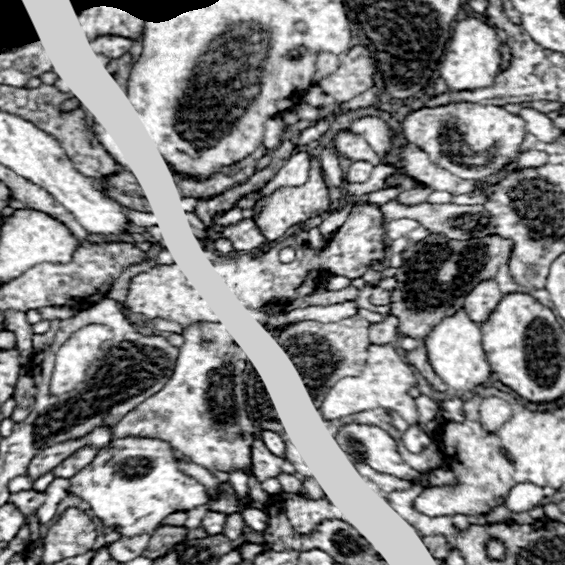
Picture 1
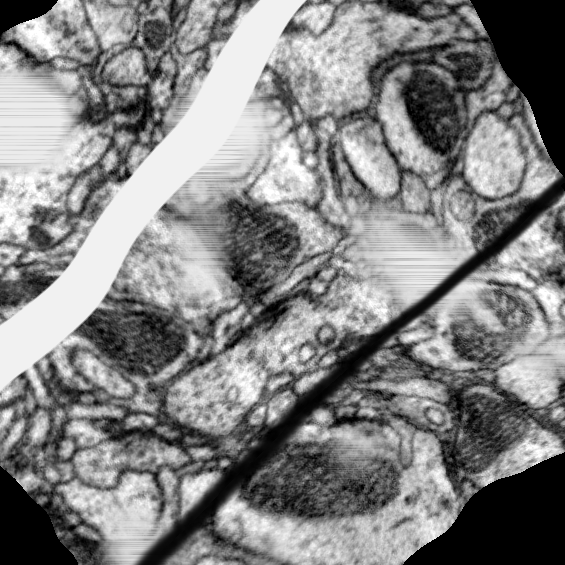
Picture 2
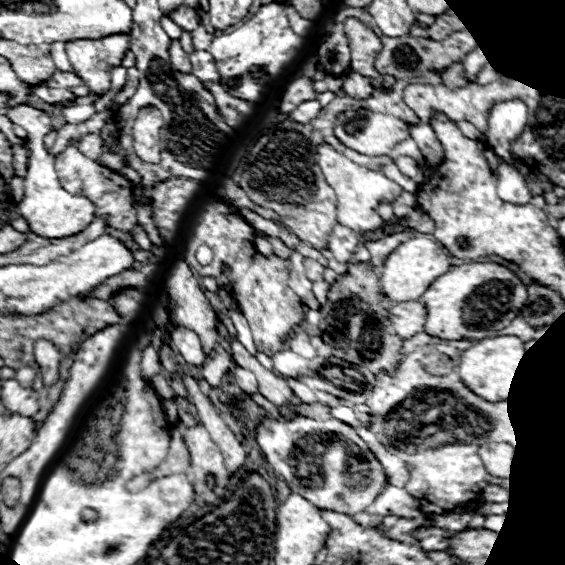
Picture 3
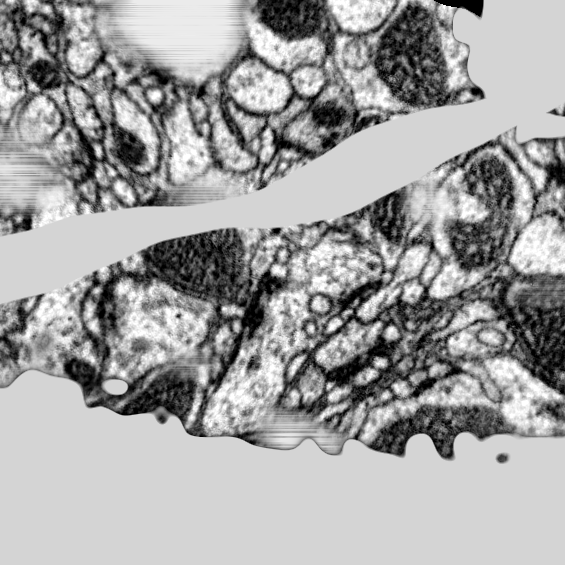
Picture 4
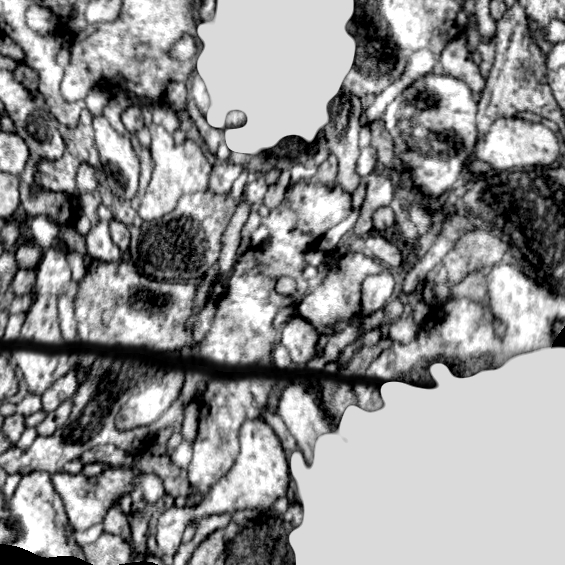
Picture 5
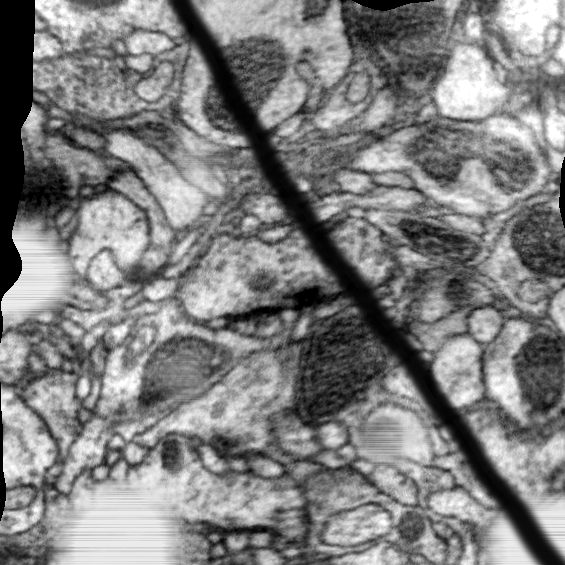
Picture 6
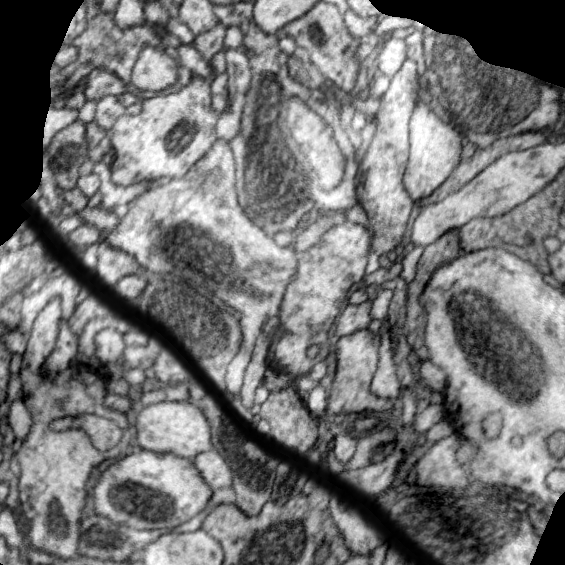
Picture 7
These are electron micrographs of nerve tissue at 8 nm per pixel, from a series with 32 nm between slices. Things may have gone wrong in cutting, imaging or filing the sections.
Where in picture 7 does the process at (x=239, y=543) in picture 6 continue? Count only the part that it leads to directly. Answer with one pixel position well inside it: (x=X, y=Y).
(x=89, y=182)

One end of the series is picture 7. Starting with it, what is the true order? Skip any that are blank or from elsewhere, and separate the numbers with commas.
7, 1, 5, 3, 2, 4, 6

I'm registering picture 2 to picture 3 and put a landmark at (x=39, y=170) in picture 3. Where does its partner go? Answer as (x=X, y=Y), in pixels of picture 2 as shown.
(x=78, y=500)

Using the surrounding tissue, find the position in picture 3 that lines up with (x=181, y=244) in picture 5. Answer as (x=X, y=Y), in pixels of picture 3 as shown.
(x=282, y=175)

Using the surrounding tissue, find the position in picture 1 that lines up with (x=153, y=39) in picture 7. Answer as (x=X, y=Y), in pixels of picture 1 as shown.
(x=40, y=554)

